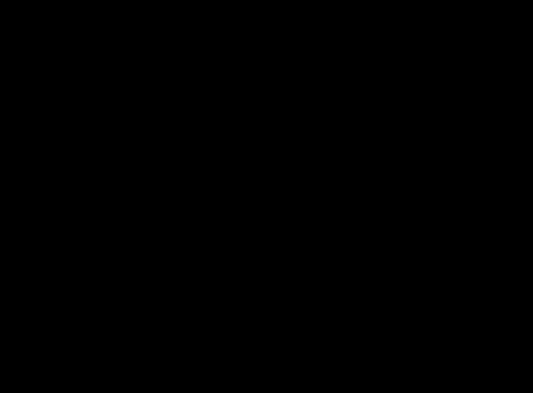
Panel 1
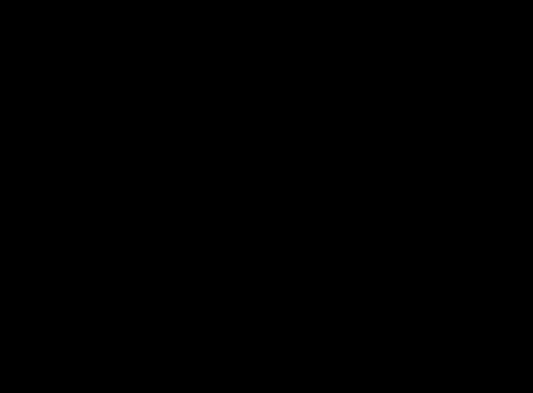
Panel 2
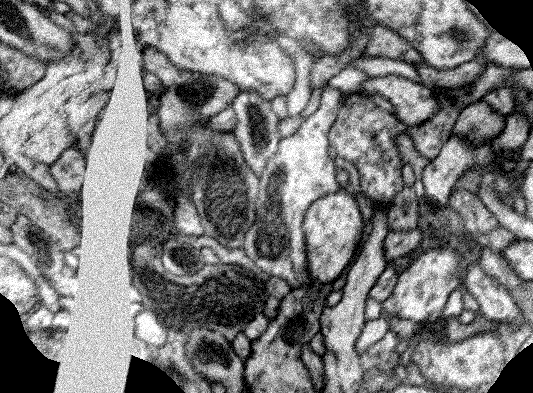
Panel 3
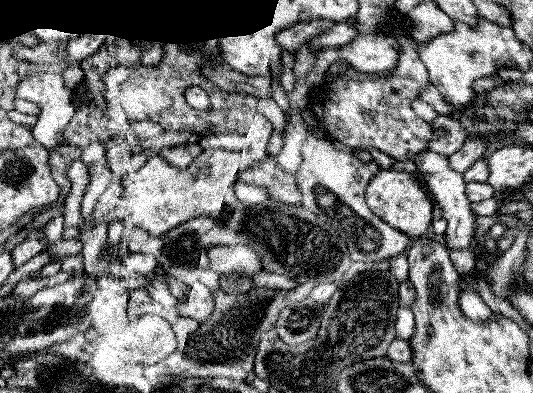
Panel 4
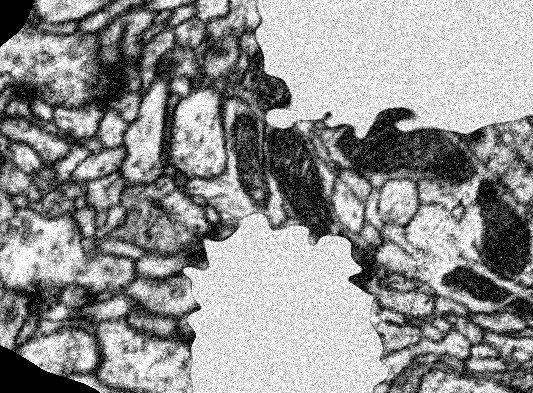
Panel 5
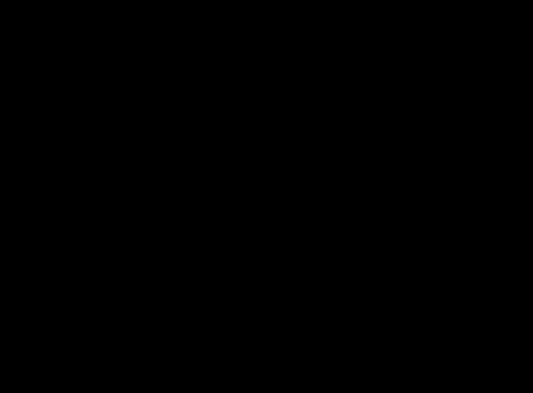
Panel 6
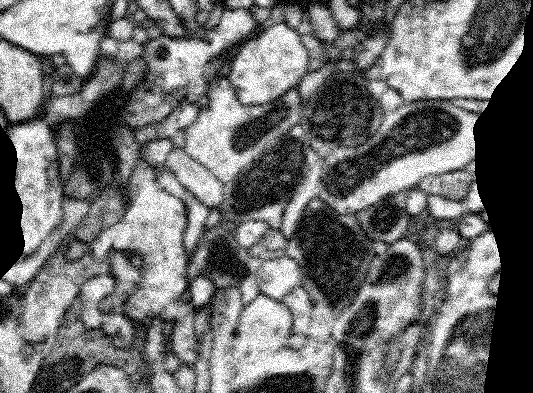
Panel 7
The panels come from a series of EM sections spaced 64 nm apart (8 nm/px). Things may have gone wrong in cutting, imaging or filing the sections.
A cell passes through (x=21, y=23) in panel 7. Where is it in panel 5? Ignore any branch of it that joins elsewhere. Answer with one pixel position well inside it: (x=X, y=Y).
(x=37, y=256)

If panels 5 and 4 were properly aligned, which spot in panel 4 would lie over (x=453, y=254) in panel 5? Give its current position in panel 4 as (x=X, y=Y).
(x=104, y=331)

